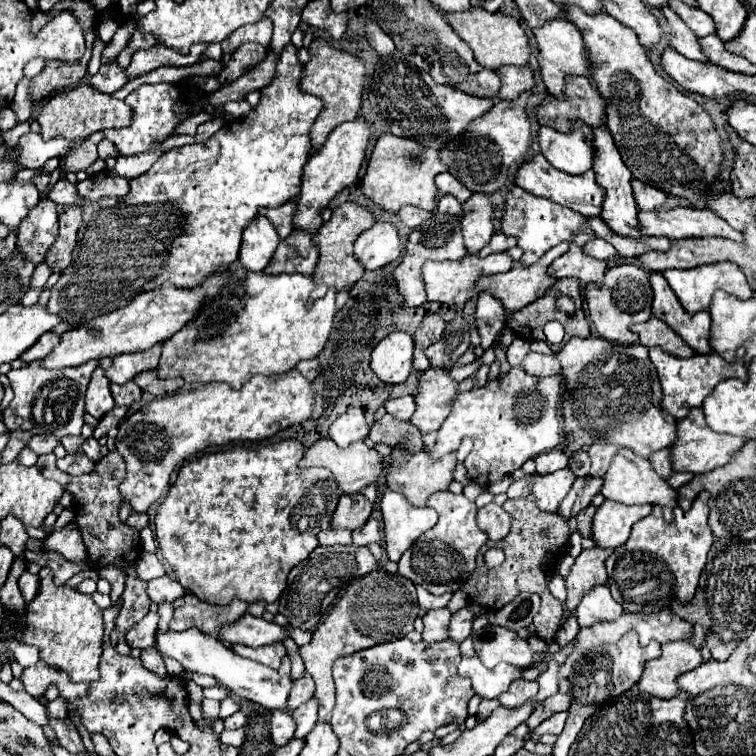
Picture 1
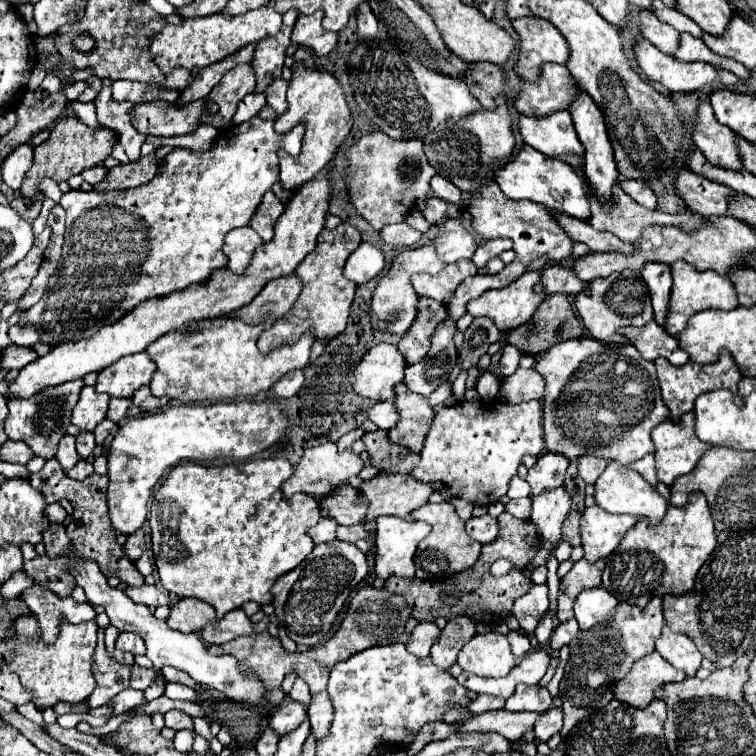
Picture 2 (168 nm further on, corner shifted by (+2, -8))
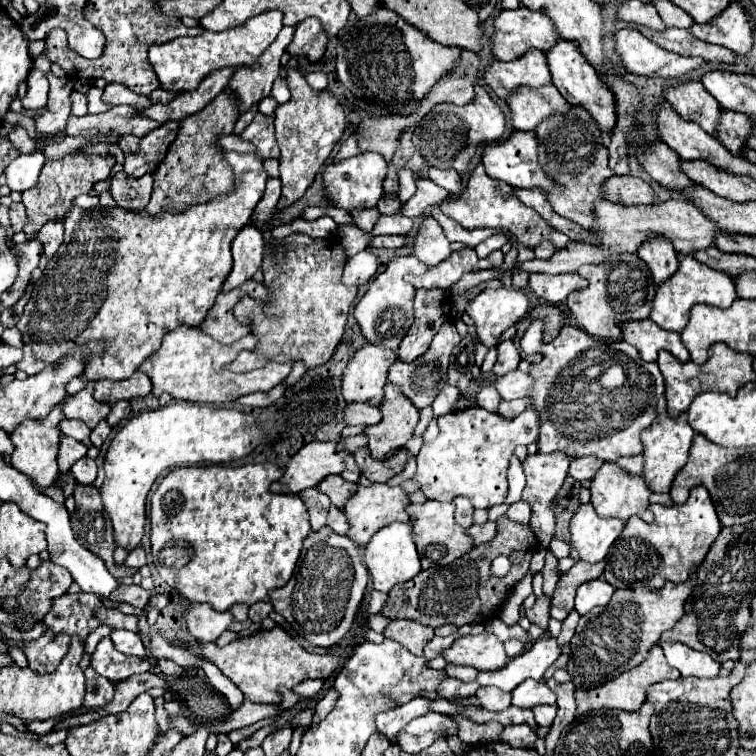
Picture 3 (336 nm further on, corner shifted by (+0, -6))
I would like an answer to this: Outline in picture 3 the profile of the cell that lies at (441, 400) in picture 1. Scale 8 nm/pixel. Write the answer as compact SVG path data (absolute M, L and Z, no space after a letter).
M385 385L385 397L379 405L383 419L377 425L365 427L363 433L369 439L369 451L373 459L385 457L393 449L401 449L405 441L413 437L413 429L419 421L419 409L411 407L411 401L395 389L395 385Z

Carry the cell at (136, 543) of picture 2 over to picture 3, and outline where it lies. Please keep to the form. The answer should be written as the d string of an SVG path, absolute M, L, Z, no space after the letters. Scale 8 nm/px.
M137 547L135 551L131 551L127 555L127 559L125 559L125 565L131 567L131 569L141 569L145 563L147 563L147 559L145 559L145 551L141 547Z

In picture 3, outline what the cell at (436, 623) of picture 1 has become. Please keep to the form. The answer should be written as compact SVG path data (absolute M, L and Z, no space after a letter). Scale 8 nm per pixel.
M391 621L383 635L387 639L393 639L397 643L401 643L403 647L407 647L415 657L421 657L423 655L423 647L427 641L431 641L431 635L433 635L433 629L427 627L427 625L421 625L421 623L415 623L415 621Z

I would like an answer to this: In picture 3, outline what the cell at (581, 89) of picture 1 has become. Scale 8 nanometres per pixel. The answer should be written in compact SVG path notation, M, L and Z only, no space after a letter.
M529 49L523 57L515 61L497 61L493 59L485 67L485 83L501 97L509 97L517 87L541 87L551 83L551 73L545 61L545 53L539 49Z

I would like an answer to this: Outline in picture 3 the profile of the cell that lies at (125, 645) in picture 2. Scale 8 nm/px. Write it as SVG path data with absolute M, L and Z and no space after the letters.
M113 629L109 637L111 637L115 649L121 651L121 653L125 653L125 655L135 655L135 657L145 657L147 655L141 637L137 633L133 633L133 631Z

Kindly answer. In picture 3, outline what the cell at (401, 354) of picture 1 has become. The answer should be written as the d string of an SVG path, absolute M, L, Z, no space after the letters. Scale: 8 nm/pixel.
M367 343L357 349L343 371L343 399L347 403L369 403L379 407L387 383L387 369L395 359L395 351L379 345Z

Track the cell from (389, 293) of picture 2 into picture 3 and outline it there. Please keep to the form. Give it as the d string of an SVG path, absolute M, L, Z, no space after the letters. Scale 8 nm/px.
M395 257L389 261L387 269L377 275L377 279L369 285L367 293L361 297L359 305L355 307L355 321L361 327L363 337L373 343L381 345L385 349L399 349L401 339L407 335L407 329L413 323L413 297L415 297L415 287L407 283L403 277L407 273L425 273L427 267L419 263L417 257Z

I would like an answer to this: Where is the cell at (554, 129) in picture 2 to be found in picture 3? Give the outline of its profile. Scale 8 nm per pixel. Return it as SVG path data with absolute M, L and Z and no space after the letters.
M543 85L539 89L521 87L509 95L507 105L511 109L511 125L519 131L535 131L543 117L553 113L567 113L567 101L561 97L557 87Z

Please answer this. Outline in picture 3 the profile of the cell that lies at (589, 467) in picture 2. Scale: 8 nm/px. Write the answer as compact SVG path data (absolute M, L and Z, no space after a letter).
M579 457L579 459L573 459L571 465L569 465L569 475L577 481L583 481L583 479L591 479L595 475L595 471L603 465L603 461L599 461L597 457Z

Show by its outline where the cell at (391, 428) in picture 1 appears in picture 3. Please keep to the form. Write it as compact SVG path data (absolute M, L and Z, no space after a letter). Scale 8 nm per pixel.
M367 447L355 451L353 457L355 457L355 463L357 463L357 467L361 469L361 473L363 473L371 483L385 483L385 481L389 481L391 477L395 477L397 473L401 473L403 467L405 467L405 463L407 463L407 451L405 451L405 449L401 449L397 455L393 455L393 457L387 459L387 461L373 459L373 457L367 453Z

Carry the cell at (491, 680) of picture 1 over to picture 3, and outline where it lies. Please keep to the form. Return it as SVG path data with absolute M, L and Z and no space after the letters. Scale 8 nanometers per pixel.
M541 637L537 639L527 651L513 657L503 669L497 671L483 671L479 673L477 681L481 685L493 685L501 691L511 693L519 683L525 679L541 679L547 667L561 655L561 649L557 645L555 637Z

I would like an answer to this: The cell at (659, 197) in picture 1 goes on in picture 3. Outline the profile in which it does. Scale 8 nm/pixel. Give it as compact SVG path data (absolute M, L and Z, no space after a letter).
M623 175L623 177L609 177L603 183L603 197L623 205L651 205L653 203L653 189L639 177Z

